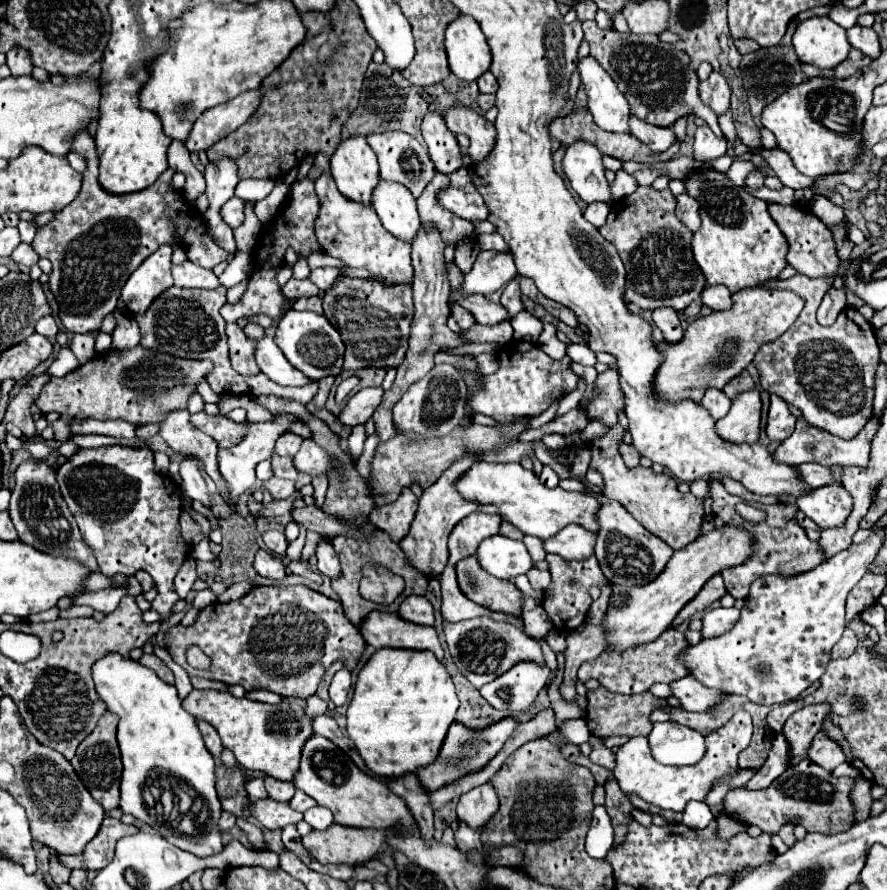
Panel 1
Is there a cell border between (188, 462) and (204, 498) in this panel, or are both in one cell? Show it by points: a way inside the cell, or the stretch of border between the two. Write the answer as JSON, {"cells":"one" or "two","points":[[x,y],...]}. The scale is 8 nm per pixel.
{"cells":"one","points":[[194,489]]}

